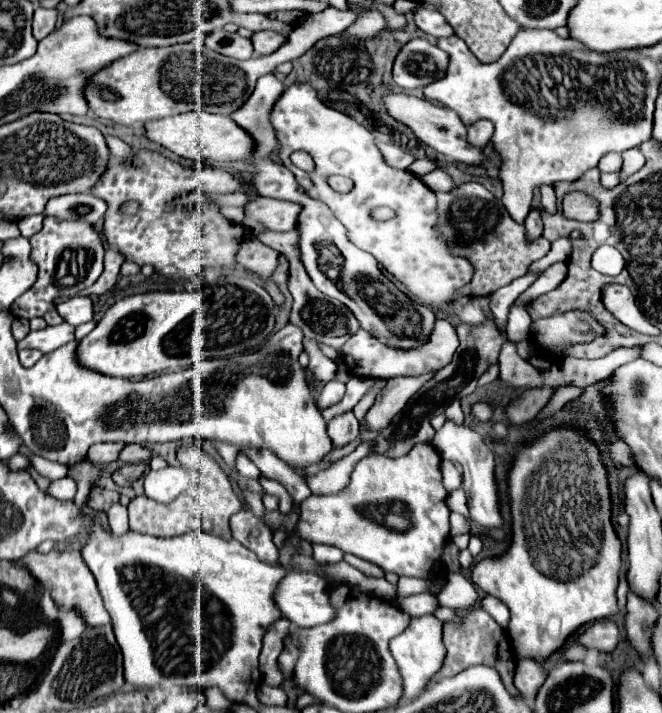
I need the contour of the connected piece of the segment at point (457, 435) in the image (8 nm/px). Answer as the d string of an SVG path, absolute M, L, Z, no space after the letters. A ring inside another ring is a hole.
M446 420L444 428L440 428L432 440L432 446L440 452L442 460L460 462L464 468L464 490L468 496L468 508L470 508L470 518L474 522L470 534L472 536L484 536L490 528L502 528L504 520L500 514L500 496L498 496L498 484L494 476L494 452L490 446L482 440L482 436L468 426L456 426L454 422Z

